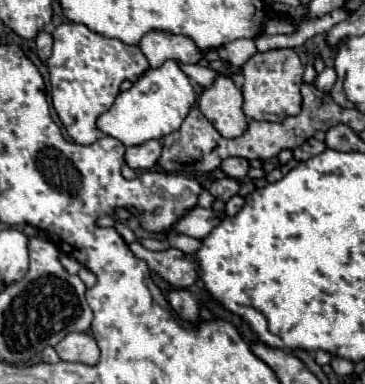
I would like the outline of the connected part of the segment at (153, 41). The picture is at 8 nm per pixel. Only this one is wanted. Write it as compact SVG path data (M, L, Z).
M147 32L139 42L141 52L147 56L151 68L159 68L165 60L179 60L183 64L197 64L203 52L187 36L175 36L165 32Z

